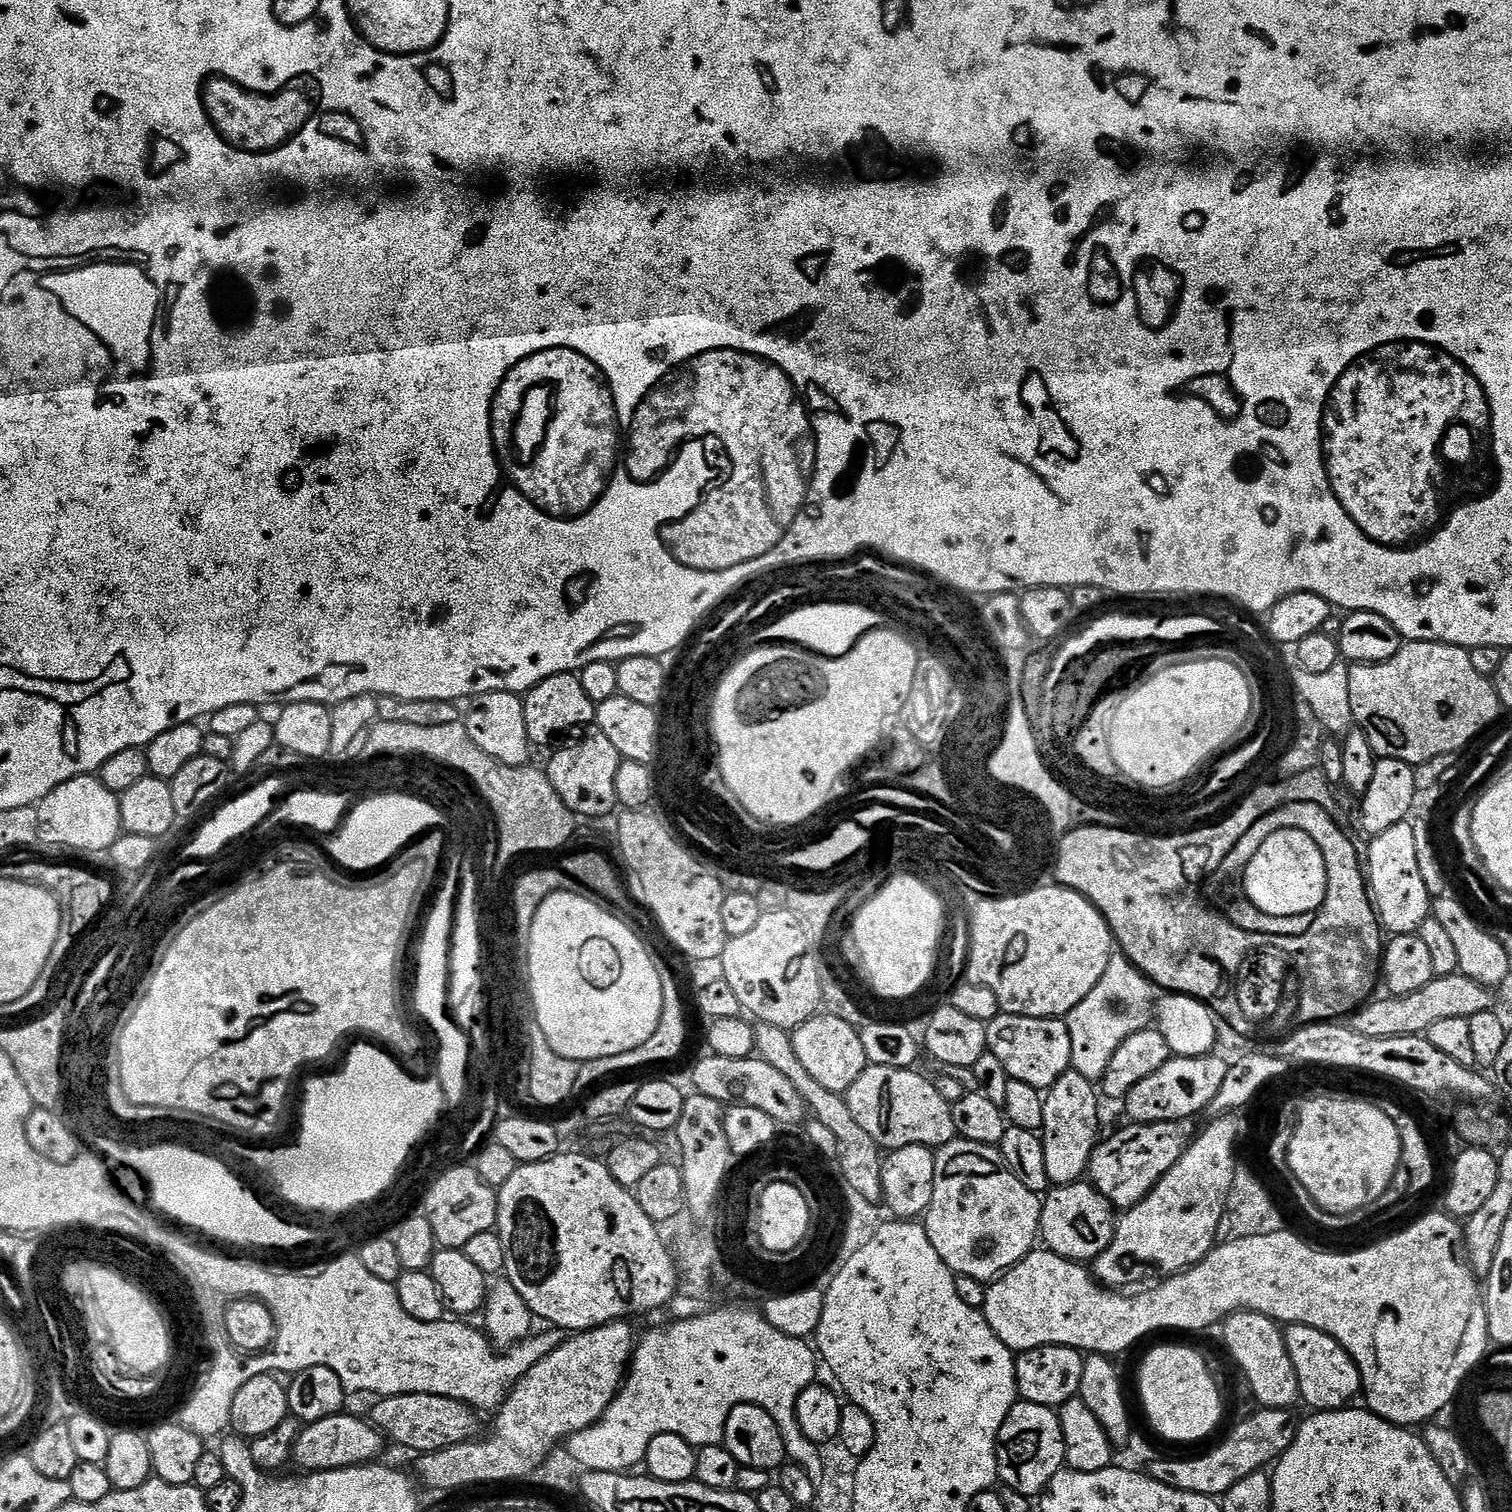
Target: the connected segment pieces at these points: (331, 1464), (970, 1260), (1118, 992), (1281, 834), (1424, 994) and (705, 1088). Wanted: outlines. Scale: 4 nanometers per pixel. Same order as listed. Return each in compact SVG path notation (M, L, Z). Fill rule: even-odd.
M341 1414L322 1418L322 1422L305 1424L301 1427L294 1442L292 1460L297 1469L309 1472L329 1472L339 1468L353 1468L359 1464L370 1464L386 1445L385 1437L367 1419L359 1420L356 1416Z
M954 1139L949 1144L941 1144L935 1149L936 1165L934 1166L934 1194L930 1198L930 1206L928 1211L922 1217L922 1223L926 1234L930 1238L930 1242L934 1245L934 1250L938 1250L938 1258L942 1258L942 1262L946 1262L946 1266L956 1276L969 1276L970 1278L978 1278L985 1282L991 1282L997 1276L1004 1275L1008 1269L1012 1268L1020 1260L1025 1260L1029 1252L1037 1247L1038 1237L1040 1235L1040 1206L1041 1197L1035 1192L1026 1190L1026 1186L1022 1186L1022 1182L1018 1182L1018 1178L1014 1178L1014 1174L1004 1164L1004 1159L1000 1156L999 1147L990 1144L979 1144L978 1142L970 1142L969 1140Z
M1113 954L1106 966L1106 974L1070 1010L1066 1023L1070 1030L1070 1050L1072 1051L1071 1069L1082 1074L1093 1082L1103 1081L1106 1066L1110 1066L1110 1058L1114 1058L1114 1050L1130 1038L1130 1034L1138 1034L1138 1030L1149 1027L1154 1020L1154 985L1148 977L1142 975L1122 954Z
M1282 829L1266 838L1244 868L1242 880L1243 895L1262 914L1288 916L1316 913L1326 898L1326 862L1322 862L1322 851L1314 844L1314 839L1302 830Z
M1461 974L1435 977L1426 986L1422 986L1422 990L1414 990L1414 994L1388 994L1385 997L1385 1000L1369 999L1357 1008L1350 1017L1351 1029L1374 1038L1418 1036L1427 1033L1428 1028L1442 1018L1468 1018L1489 1011L1494 1004L1493 993L1487 987Z
M704 1054L692 1068L692 1084L699 1095L712 1096L725 1106L745 1104L754 1110L762 1110L762 1114L770 1114L770 1118L774 1118L780 1126L784 1124L800 1126L806 1120L805 1102L793 1083L781 1071L768 1065L761 1058L739 1060Z

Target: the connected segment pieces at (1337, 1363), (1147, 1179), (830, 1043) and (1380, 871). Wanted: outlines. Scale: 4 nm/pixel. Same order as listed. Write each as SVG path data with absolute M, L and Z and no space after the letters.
M1289 1324L1283 1329L1286 1350L1297 1374L1300 1384L1299 1399L1306 1402L1316 1412L1337 1412L1340 1408L1347 1408L1352 1400L1361 1395L1360 1375L1358 1366L1346 1354L1343 1346L1330 1334L1322 1330L1314 1330L1314 1326Z
M1175 1120L1125 1125L1095 1145L1086 1173L1092 1187L1098 1189L1116 1210L1127 1210L1144 1201L1144 1195L1176 1165L1186 1147L1184 1132L1180 1129L1183 1127Z
M817 1014L791 1033L794 1053L798 1056L807 1073L826 1090L839 1094L847 1093L850 1086L869 1067L866 1052L862 1046L859 1031L850 1022L827 1014Z
M1408 820L1398 822L1398 826L1390 826L1390 830L1382 830L1382 834L1371 837L1370 843L1368 852L1366 848L1366 879L1381 925L1387 931L1389 928L1392 936L1419 933L1422 922L1426 922L1432 911L1433 898L1422 882L1411 823Z

